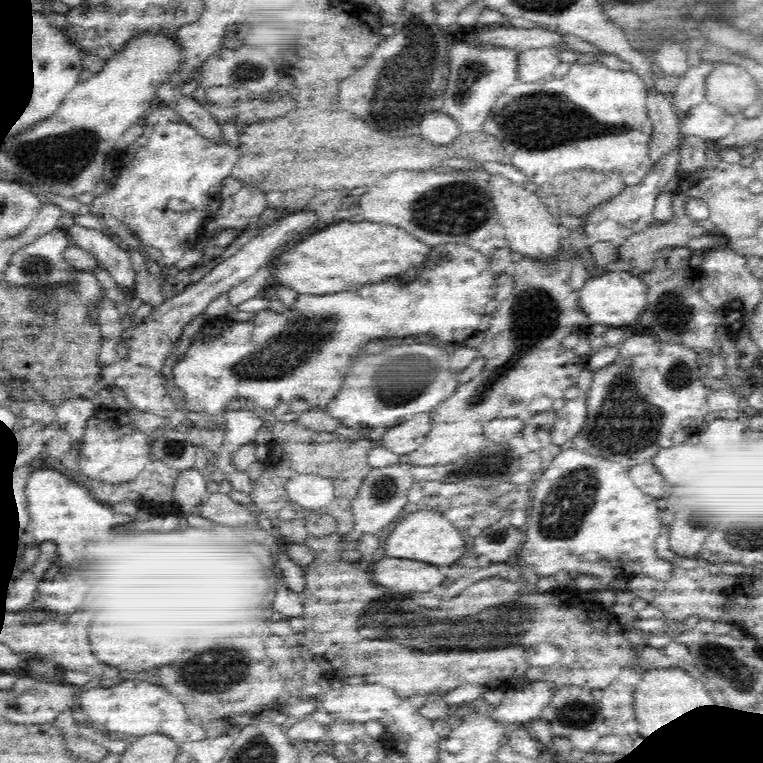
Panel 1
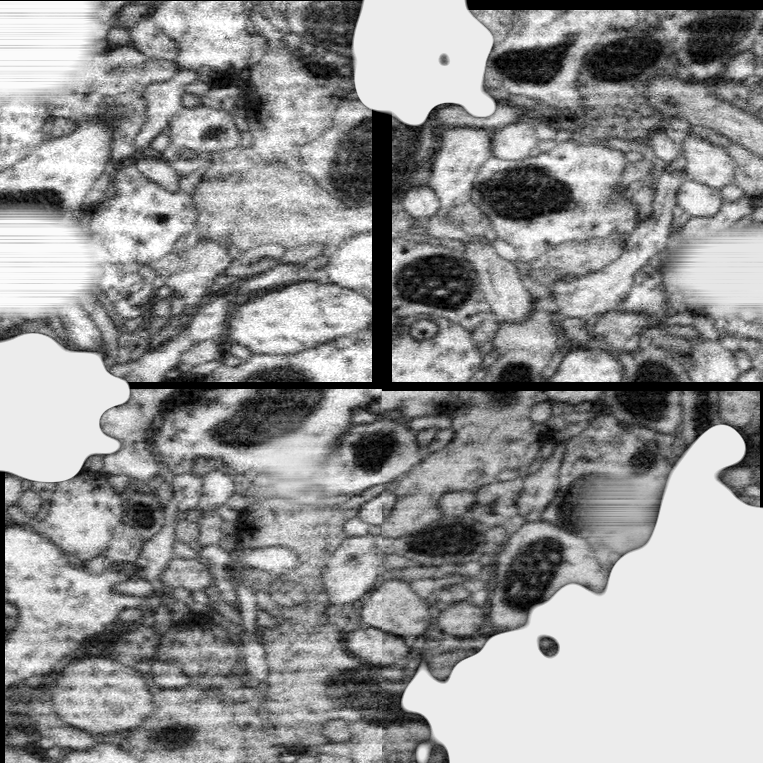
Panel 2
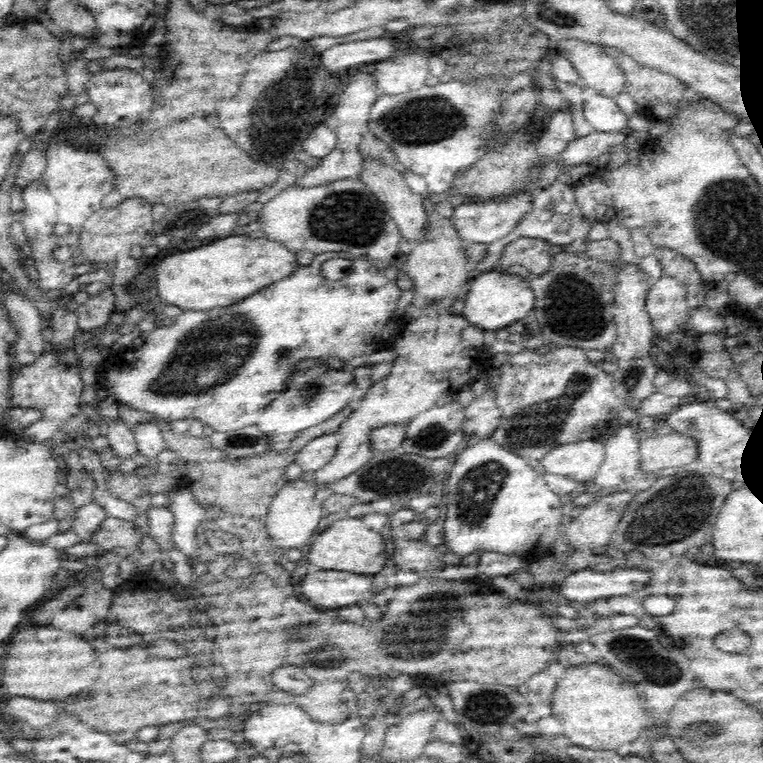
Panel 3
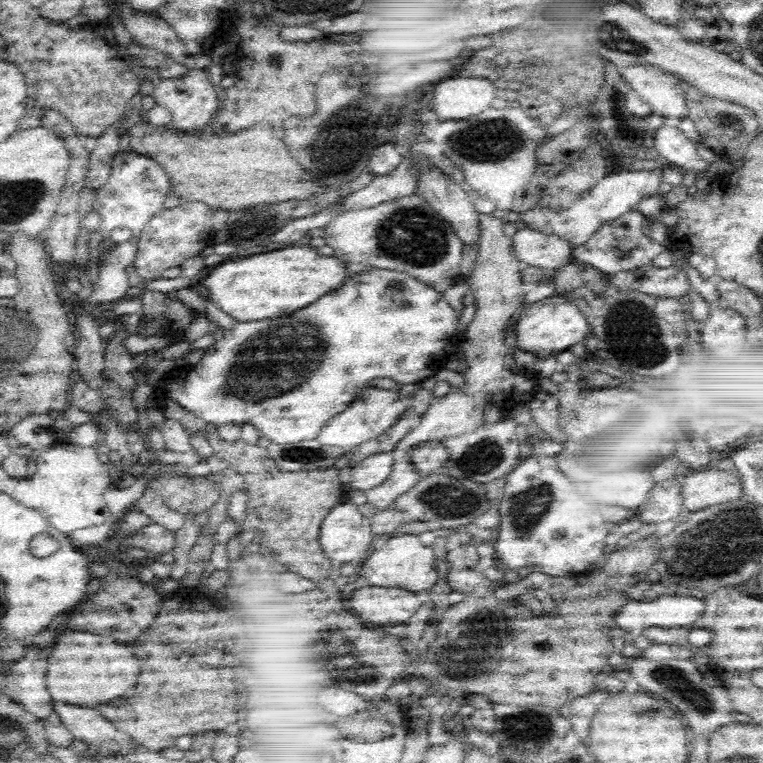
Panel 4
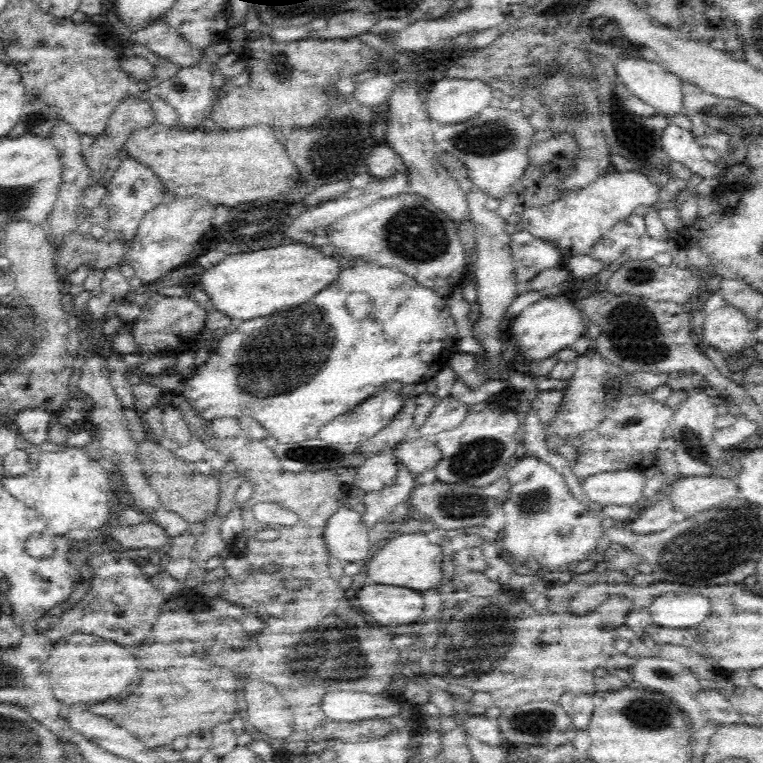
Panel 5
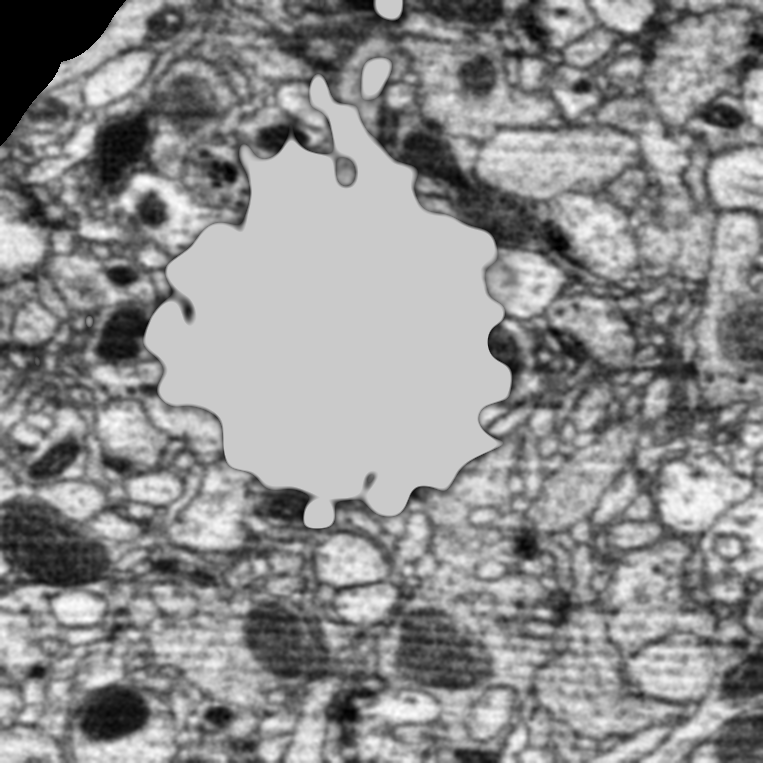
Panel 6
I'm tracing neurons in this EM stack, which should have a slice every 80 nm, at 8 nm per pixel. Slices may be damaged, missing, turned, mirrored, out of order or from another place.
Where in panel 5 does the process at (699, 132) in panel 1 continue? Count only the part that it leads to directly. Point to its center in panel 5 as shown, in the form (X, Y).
(679, 144)

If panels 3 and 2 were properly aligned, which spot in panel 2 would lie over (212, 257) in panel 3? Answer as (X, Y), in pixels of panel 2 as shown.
(281, 299)

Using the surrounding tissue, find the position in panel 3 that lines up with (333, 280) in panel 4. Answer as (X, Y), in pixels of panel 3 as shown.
(273, 265)

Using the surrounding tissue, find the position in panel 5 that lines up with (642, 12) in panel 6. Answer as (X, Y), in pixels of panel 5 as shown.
(120, 12)

